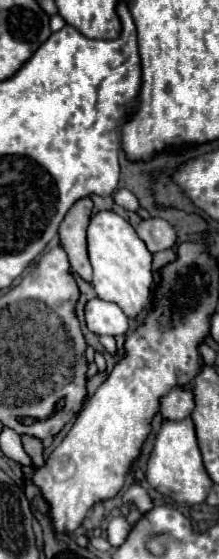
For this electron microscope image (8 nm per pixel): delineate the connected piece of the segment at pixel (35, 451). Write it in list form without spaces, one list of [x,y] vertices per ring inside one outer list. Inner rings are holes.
[[[24,435],[24,437],[22,437],[22,443],[24,443],[24,451],[26,451],[26,453],[30,455],[30,459],[32,459],[32,467],[34,467],[34,469],[42,467],[42,465],[44,465],[44,457],[42,457],[42,443],[40,443],[40,439],[34,439],[34,437]]]

